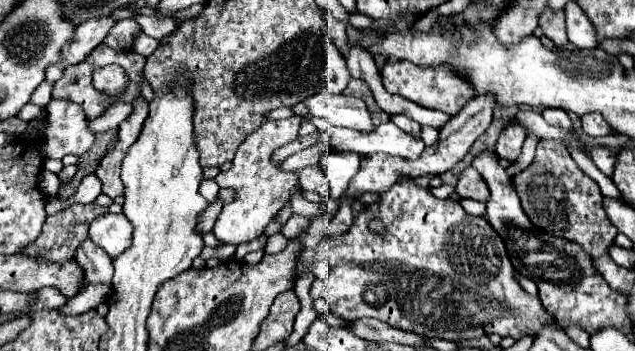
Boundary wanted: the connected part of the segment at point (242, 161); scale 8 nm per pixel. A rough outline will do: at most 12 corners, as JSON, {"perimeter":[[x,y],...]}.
{"perimeter":[[302,117],[266,121],[214,181],[236,197],[214,235],[246,243],[302,193],[272,153],[298,137]]}

